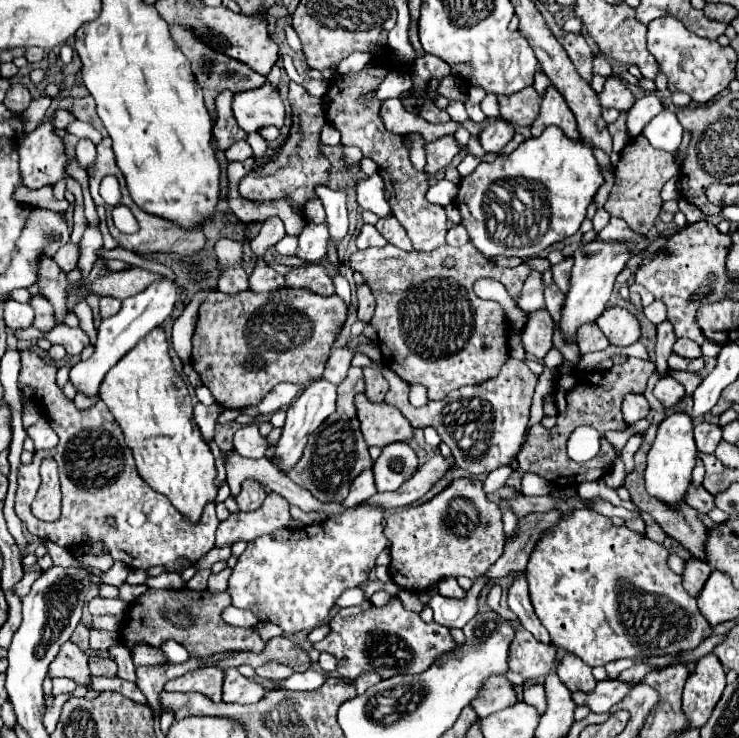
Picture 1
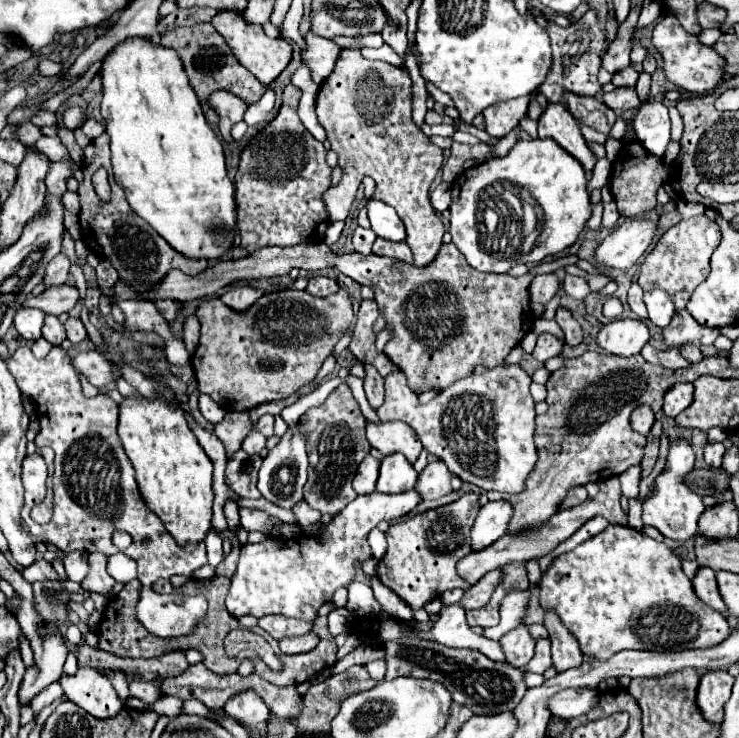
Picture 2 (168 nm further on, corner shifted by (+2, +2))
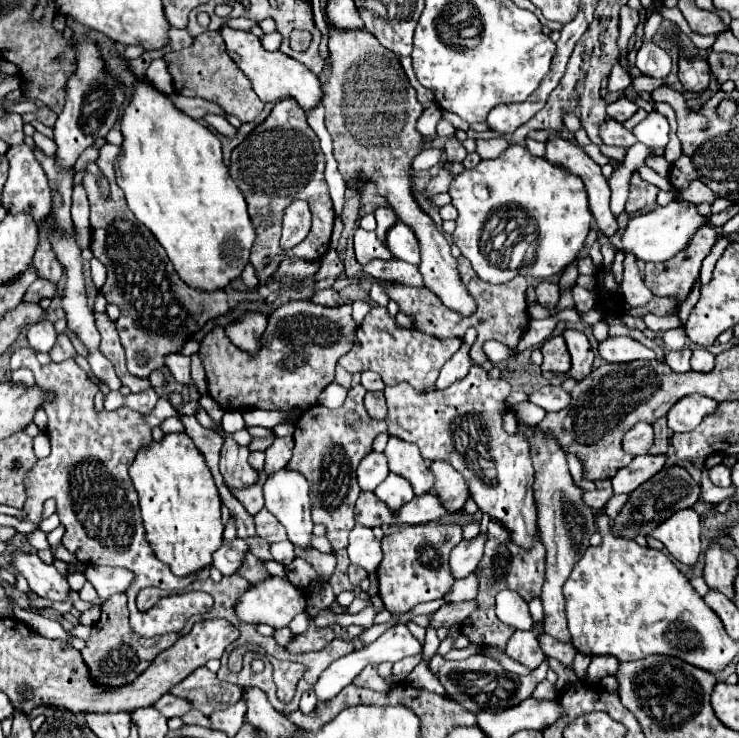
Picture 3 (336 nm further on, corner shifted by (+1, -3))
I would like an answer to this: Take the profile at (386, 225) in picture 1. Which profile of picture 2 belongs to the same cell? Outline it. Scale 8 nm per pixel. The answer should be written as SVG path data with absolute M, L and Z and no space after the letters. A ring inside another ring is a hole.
M377 238L375 244L373 244L373 254L413 262L413 256L411 256L411 250L409 250L407 242L385 242L385 238Z

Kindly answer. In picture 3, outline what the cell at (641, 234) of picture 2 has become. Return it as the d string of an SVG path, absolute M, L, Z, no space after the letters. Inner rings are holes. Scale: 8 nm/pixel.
M670 201L664 207L658 205L654 211L634 217L622 235L622 245L626 251L634 251L642 261L666 261L682 251L682 247L686 247L686 243L690 243L690 239L694 237L694 231L698 231L698 227L702 227L704 223L706 217L700 215L692 203Z

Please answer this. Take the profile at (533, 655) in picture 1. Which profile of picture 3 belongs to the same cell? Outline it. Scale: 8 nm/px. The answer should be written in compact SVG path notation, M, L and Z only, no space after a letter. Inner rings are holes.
M516 631L506 645L506 655L530 669L536 669L546 657L532 631Z

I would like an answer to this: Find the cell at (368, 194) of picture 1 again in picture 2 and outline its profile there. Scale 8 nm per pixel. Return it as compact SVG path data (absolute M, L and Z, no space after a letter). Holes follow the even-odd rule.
M367 198L365 208L369 212L371 230L377 236L383 236L383 238L393 240L393 242L405 240L405 226L403 226L401 218L397 216L397 212L389 204L385 204L377 198Z

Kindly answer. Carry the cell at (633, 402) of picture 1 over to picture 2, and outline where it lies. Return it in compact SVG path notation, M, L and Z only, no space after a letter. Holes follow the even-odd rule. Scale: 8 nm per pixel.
M637 406L637 410L633 410L631 414L631 428L641 434L649 434L653 422L655 422L655 414L653 410L649 410L649 406Z

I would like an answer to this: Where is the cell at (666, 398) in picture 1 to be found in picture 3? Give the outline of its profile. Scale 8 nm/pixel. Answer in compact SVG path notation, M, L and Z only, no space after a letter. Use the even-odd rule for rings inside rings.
M688 395L686 399L680 399L668 413L668 427L674 433L692 431L702 423L702 419L706 419L706 415L712 415L716 407L718 403L714 399L702 395Z

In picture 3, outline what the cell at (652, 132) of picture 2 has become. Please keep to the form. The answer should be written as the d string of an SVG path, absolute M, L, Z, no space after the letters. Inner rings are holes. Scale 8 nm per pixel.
M652 111L642 123L638 123L632 131L636 139L648 147L666 147L668 145L668 133L670 125L664 115Z

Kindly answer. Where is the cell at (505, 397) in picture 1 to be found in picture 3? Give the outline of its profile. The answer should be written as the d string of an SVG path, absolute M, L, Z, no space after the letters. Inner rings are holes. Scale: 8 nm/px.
M474 365L470 373L462 379L452 383L444 391L430 391L430 393L416 393L408 383L398 383L394 387L386 387L386 403L388 403L388 415L386 415L386 425L390 429L390 435L400 437L404 441L410 441L418 445L420 455L424 459L446 459L452 463L456 471L464 475L464 479L470 485L472 499L480 507L482 513L486 513L490 519L502 523L512 539L522 549L532 549L536 541L536 503L532 497L532 485L534 485L534 469L528 453L528 441L524 439L522 433L508 435L502 429L502 409L504 409L504 399L510 395L512 387L504 379L490 379L488 373Z

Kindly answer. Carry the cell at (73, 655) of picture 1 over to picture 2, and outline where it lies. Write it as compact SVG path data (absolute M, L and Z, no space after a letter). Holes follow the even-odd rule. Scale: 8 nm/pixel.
M79 666L73 676L61 674L59 682L67 698L95 718L111 718L123 708L123 700L117 696L111 682L97 674L97 670L89 670L89 666Z

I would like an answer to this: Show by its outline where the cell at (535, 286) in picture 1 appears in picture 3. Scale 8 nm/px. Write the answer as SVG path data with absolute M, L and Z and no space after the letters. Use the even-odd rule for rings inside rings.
M540 281L536 287L536 303L546 307L546 309L552 309L556 307L558 299L560 299L560 289L558 285L554 283L548 283L548 281Z

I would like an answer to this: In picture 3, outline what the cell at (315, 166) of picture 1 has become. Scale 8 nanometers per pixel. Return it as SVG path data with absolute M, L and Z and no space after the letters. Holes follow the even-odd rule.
M294 99L278 101L272 113L232 151L230 175L248 203L248 213L256 229L256 243L252 247L250 263L254 265L256 277L262 281L262 285L274 275L278 263L286 257L298 257L306 261L324 257L330 247L334 225L332 199L324 181L324 153L320 149L320 139L310 129L302 107ZM296 199L302 199L310 205L312 229L300 245L284 251L280 247L282 215L284 209ZM268 255L272 255L272 261L270 265L264 265L264 259Z

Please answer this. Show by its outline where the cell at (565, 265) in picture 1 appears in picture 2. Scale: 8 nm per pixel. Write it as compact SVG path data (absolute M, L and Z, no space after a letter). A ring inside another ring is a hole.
M567 274L565 280L563 280L563 290L573 296L573 298L587 298L589 294L589 284L585 282L585 278L581 276L571 276Z

